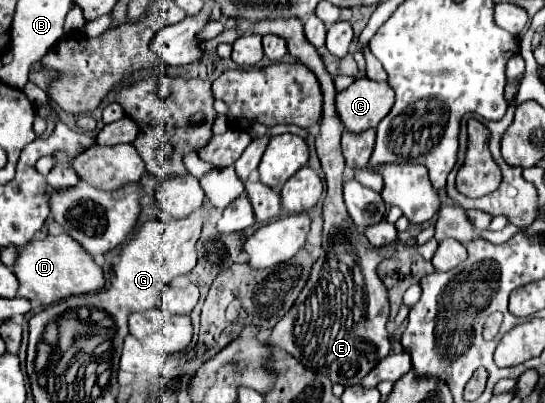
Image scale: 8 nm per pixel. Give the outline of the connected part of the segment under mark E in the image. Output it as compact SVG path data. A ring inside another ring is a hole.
M297 17L293 19L263 19L263 21L249 21L237 19L237 27L225 31L223 37L217 41L233 41L245 33L259 33L259 35L279 35L287 41L287 49L293 57L305 63L319 79L323 89L323 117L321 117L321 131L317 137L317 155L321 159L321 167L325 173L327 193L323 201L323 249L325 249L325 263L315 263L311 277L297 297L293 309L273 327L269 339L265 341L271 347L285 349L289 355L299 359L303 367L309 371L327 375L333 383L341 383L345 387L361 383L361 379L391 351L389 333L385 329L389 319L389 301L387 291L381 279L375 273L375 267L391 255L387 247L373 247L363 239L363 233L355 231L351 217L347 215L343 203L343 181L345 181L345 159L341 155L339 139L343 133L343 123L335 111L335 85L333 77L325 71L321 57L317 55L315 47L307 43L303 33L303 21Z

